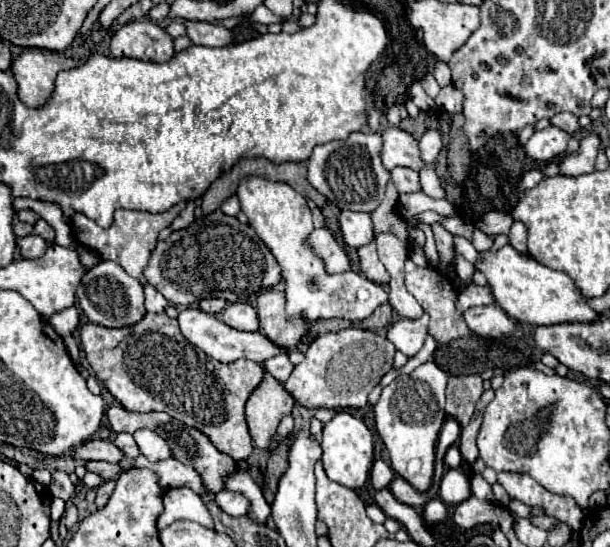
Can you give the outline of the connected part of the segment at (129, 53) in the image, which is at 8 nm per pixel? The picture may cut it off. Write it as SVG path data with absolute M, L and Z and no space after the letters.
M132 21L118 29L110 41L110 53L114 57L130 57L152 63L166 63L172 59L174 39L150 21Z

